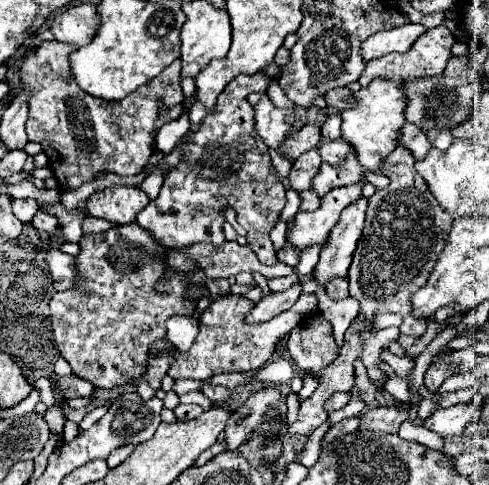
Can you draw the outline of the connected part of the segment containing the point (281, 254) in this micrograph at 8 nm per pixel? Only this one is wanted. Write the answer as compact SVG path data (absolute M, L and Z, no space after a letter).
M286 242L284 248L280 248L280 250L276 252L278 260L284 262L284 264L288 264L288 266L296 266L296 264L298 264L298 254L300 254L300 250L298 250L298 248L292 248L290 242Z

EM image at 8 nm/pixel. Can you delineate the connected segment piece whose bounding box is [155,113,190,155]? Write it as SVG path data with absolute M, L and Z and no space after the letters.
M182 113L176 120L163 124L156 135L156 150L168 155L180 139L188 132L190 121L188 113Z

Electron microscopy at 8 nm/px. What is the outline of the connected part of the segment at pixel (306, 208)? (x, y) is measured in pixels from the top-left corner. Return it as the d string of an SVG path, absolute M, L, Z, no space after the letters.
M310 190L308 192L298 192L298 196L302 200L302 204L300 204L302 212L314 212L318 208L318 204L320 204L320 198L316 194L312 194Z

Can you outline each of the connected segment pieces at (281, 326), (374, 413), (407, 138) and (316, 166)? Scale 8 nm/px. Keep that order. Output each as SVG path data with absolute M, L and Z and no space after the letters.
M232 294L218 296L214 304L198 316L200 332L190 350L178 352L168 340L160 340L152 344L148 352L160 352L160 350L172 352L172 364L166 372L170 378L208 380L222 372L248 372L248 370L258 372L272 358L274 350L290 334L290 330L296 328L296 324L300 324L304 314L312 314L318 308L318 300L314 294L302 294L300 300L296 300L296 304L290 310L282 312L280 316L274 316L264 324L244 324L248 308L252 308L252 302L244 302Z
M392 404L392 406L378 406L370 408L360 418L362 430L374 430L374 432L398 432L400 424L408 418L408 408L404 404Z
M408 122L400 130L400 142L398 142L398 146L406 146L408 152L412 152L416 162L422 160L428 154L428 150L430 150L430 142L428 142L426 134L418 126L408 124Z
M308 150L304 152L290 168L290 174L288 174L288 180L292 184L294 190L308 190L310 184L312 184L312 178L316 176L316 172L320 172L320 164L322 164L322 158L318 154L318 150Z

